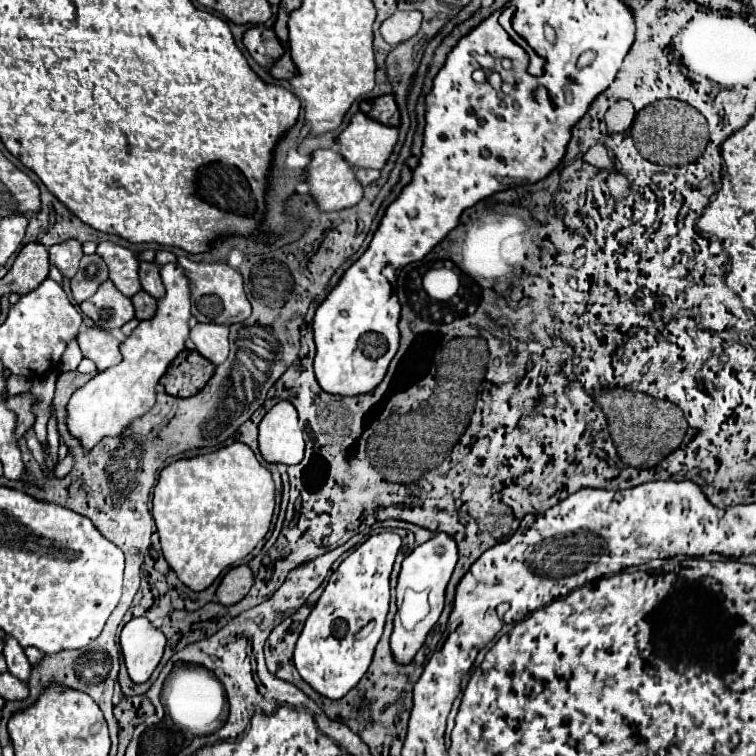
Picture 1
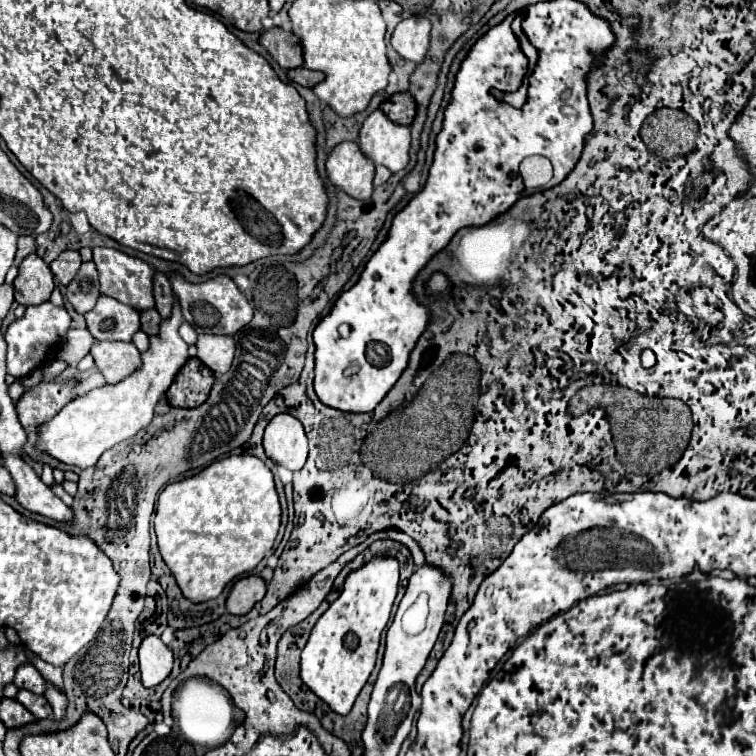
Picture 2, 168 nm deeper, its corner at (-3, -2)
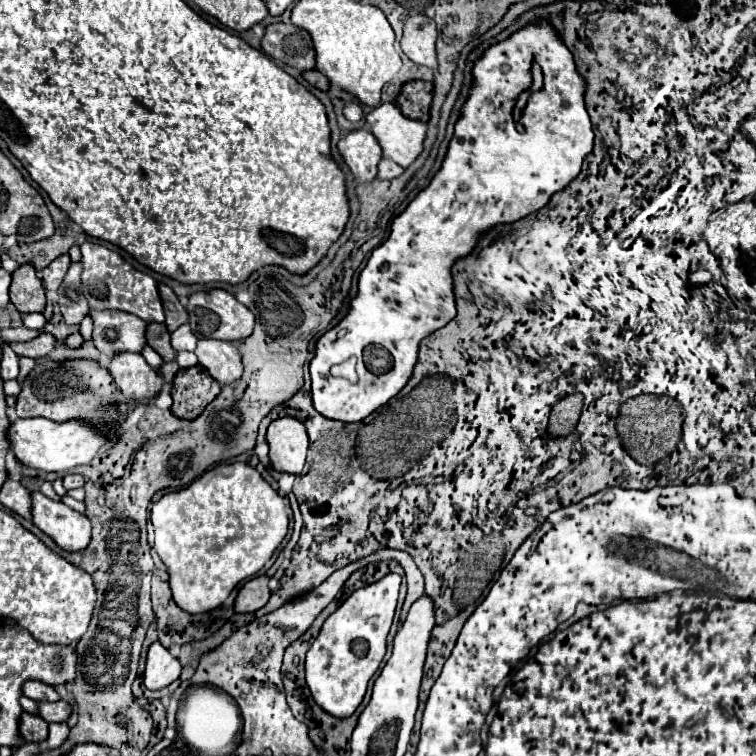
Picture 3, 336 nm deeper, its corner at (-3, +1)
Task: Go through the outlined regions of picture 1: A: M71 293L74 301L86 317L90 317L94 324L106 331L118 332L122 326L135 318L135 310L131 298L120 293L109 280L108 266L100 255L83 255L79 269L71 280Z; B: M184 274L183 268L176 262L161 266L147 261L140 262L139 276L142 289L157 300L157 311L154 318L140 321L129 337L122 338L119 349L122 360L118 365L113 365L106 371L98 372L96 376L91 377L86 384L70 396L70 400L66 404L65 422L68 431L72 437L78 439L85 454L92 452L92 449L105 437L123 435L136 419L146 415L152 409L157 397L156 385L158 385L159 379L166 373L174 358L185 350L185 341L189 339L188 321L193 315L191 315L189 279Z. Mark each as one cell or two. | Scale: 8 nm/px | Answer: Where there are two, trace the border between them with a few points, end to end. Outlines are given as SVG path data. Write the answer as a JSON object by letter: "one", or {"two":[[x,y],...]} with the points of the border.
{"A":{"two":[[108,280],[93,293],[79,304]]},"B":{"two":[[159,266],[159,275],[165,290],[163,295],[157,300]]}}

